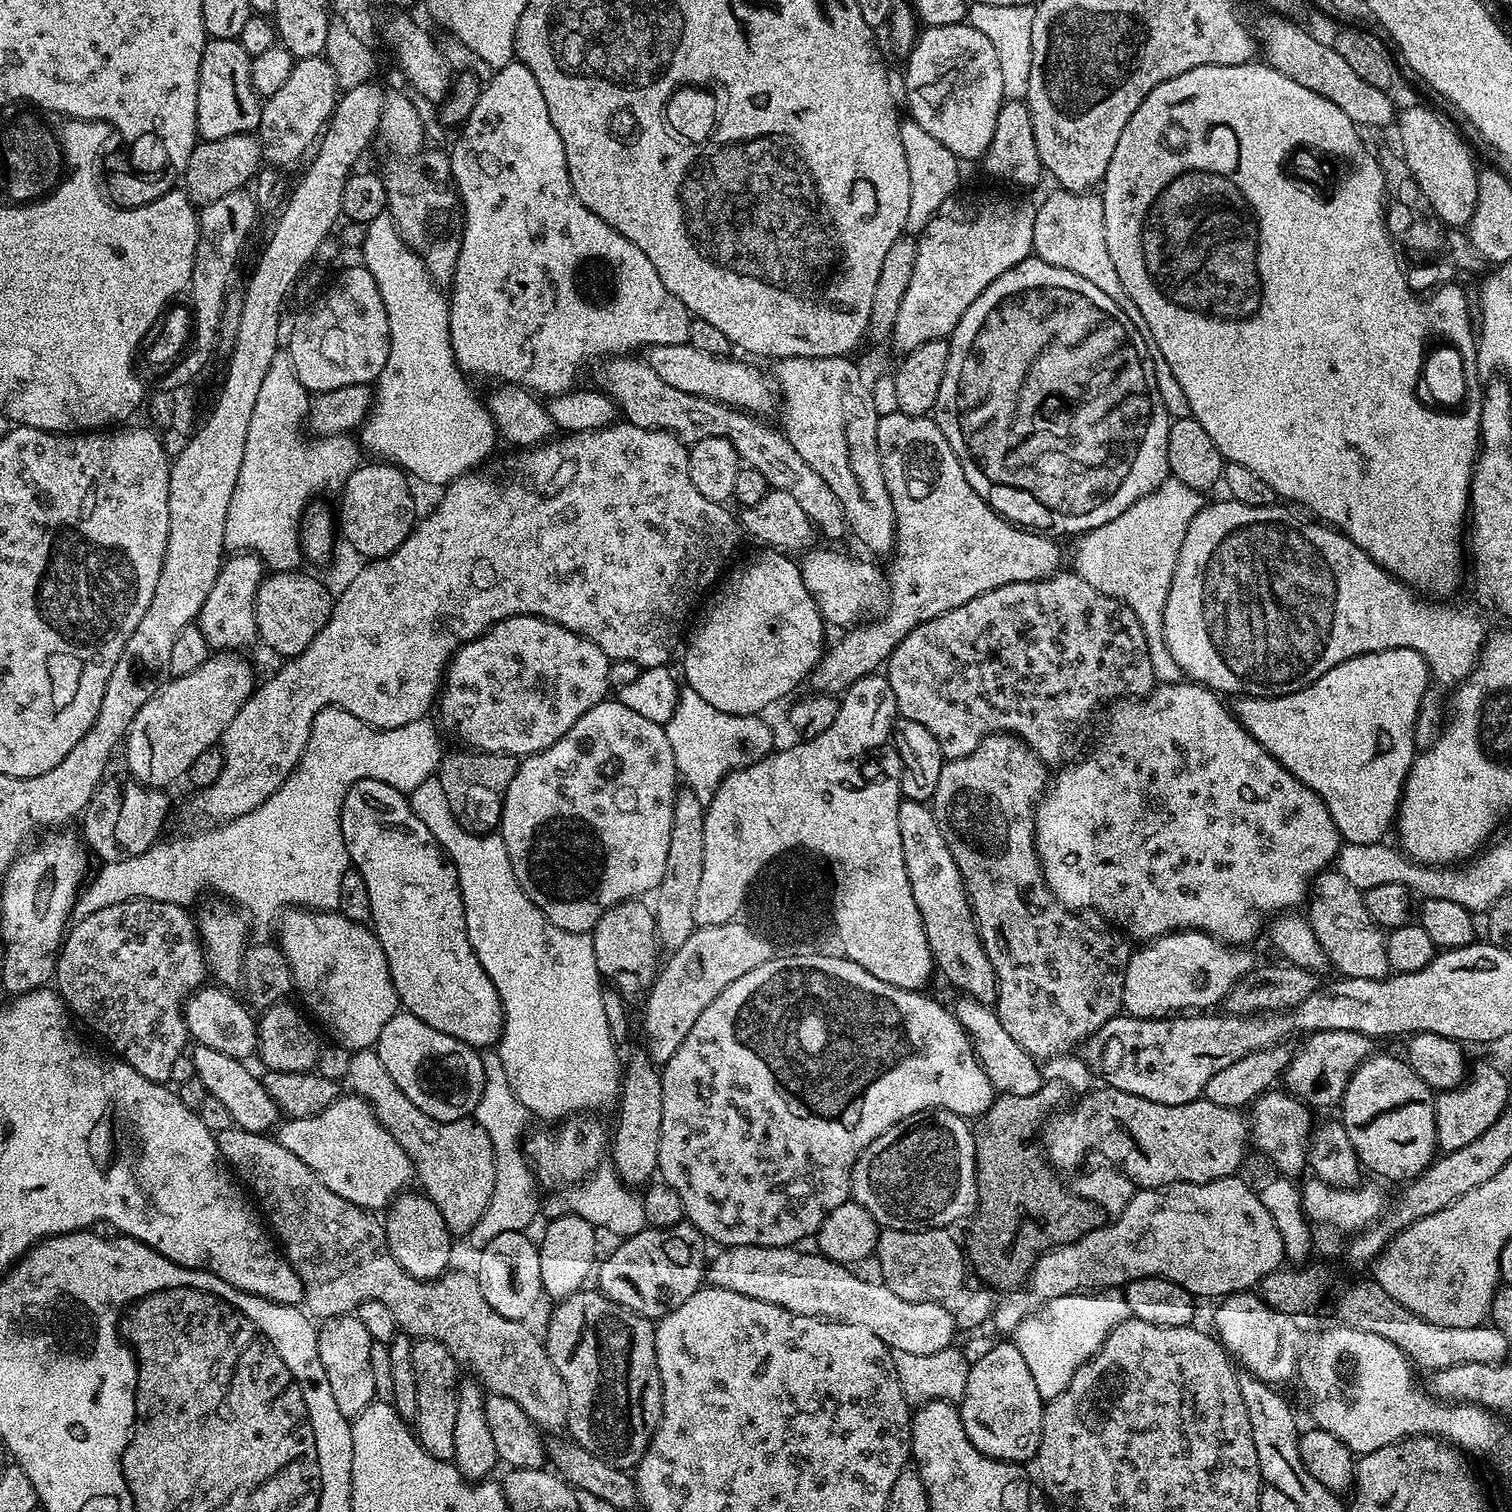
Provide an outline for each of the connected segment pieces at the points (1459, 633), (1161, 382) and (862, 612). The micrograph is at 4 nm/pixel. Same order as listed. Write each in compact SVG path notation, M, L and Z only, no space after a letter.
M1223 498L1205 503L1198 514L1190 522L1190 530L1186 530L1186 538L1182 538L1182 550L1178 554L1178 562L1174 566L1174 578L1170 586L1170 594L1166 598L1164 607L1164 641L1170 650L1174 662L1184 671L1189 681L1203 684L1217 694L1233 692L1233 697L1246 696L1285 696L1294 694L1322 678L1322 674L1329 672L1334 666L1346 662L1350 658L1382 650L1395 648L1413 648L1416 652L1423 652L1424 660L1433 681L1436 680L1447 690L1455 689L1474 670L1476 661L1480 658L1480 650L1484 647L1486 631L1484 620L1472 608L1455 608L1452 602L1437 602L1435 599L1425 599L1415 588L1391 576L1384 567L1370 554L1366 554L1352 539L1343 532L1336 531L1331 526L1325 526L1311 519L1299 520L1293 509L1280 508L1279 503L1270 506L1246 506L1242 502L1231 498Z
M1055 190L1044 201L1039 201L1034 218L1034 234L1032 251L1042 262L1050 262L1050 266L1062 266L1062 270L1070 270L1070 274L1078 274L1078 278L1086 278L1093 286L1098 286L1102 294L1114 298L1134 322L1138 334L1146 342L1149 354L1152 355L1152 365L1156 371L1158 394L1162 398L1162 406L1166 406L1172 420L1181 420L1192 415L1190 402L1186 402L1186 393L1174 378L1170 366L1166 366L1166 358L1158 350L1158 342L1150 334L1150 326L1146 326L1146 318L1142 318L1142 310L1134 306L1134 298L1126 294L1126 286L1122 286L1122 278L1118 278L1118 270L1114 270L1114 258L1110 258L1110 250L1106 250L1106 218L1104 217L1104 201L1091 191L1065 192Z
M813 547L799 557L802 582L814 598L829 625L839 630L851 630L861 622L875 620L888 610L888 578L885 569L879 568L871 559L859 560L856 556L843 556L832 548Z

